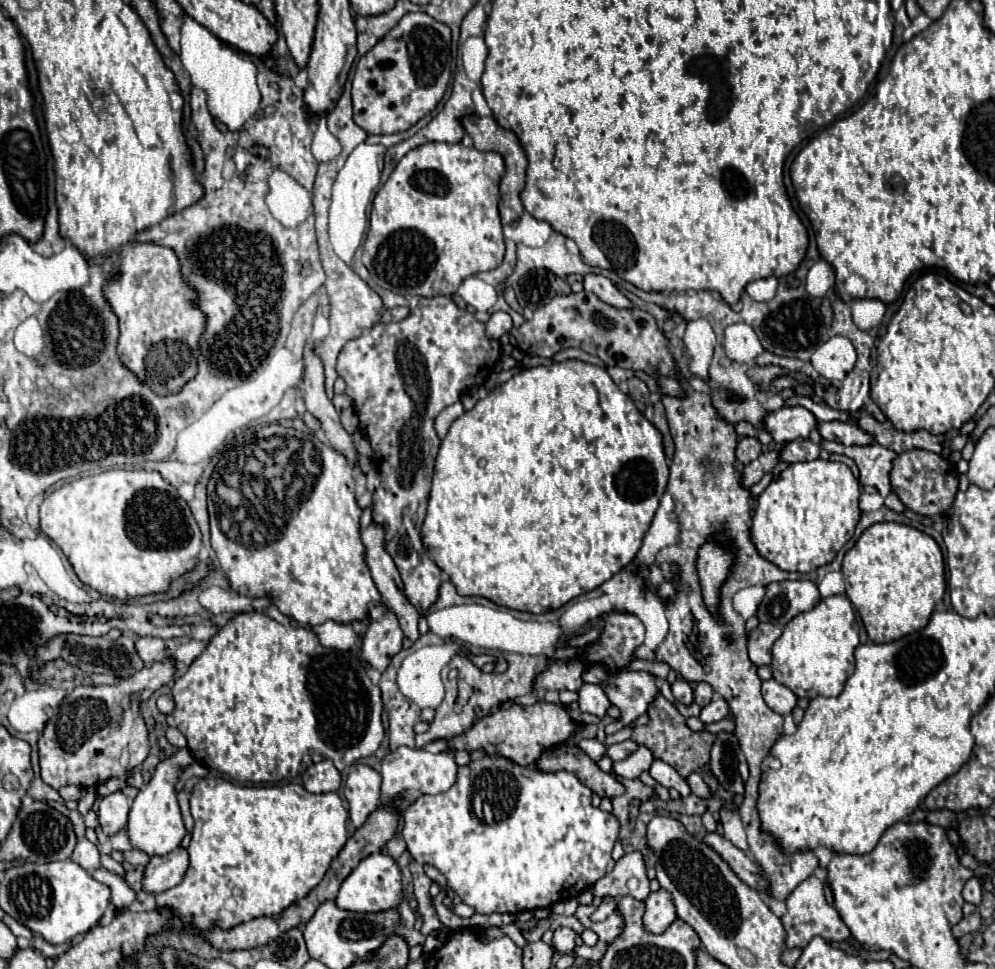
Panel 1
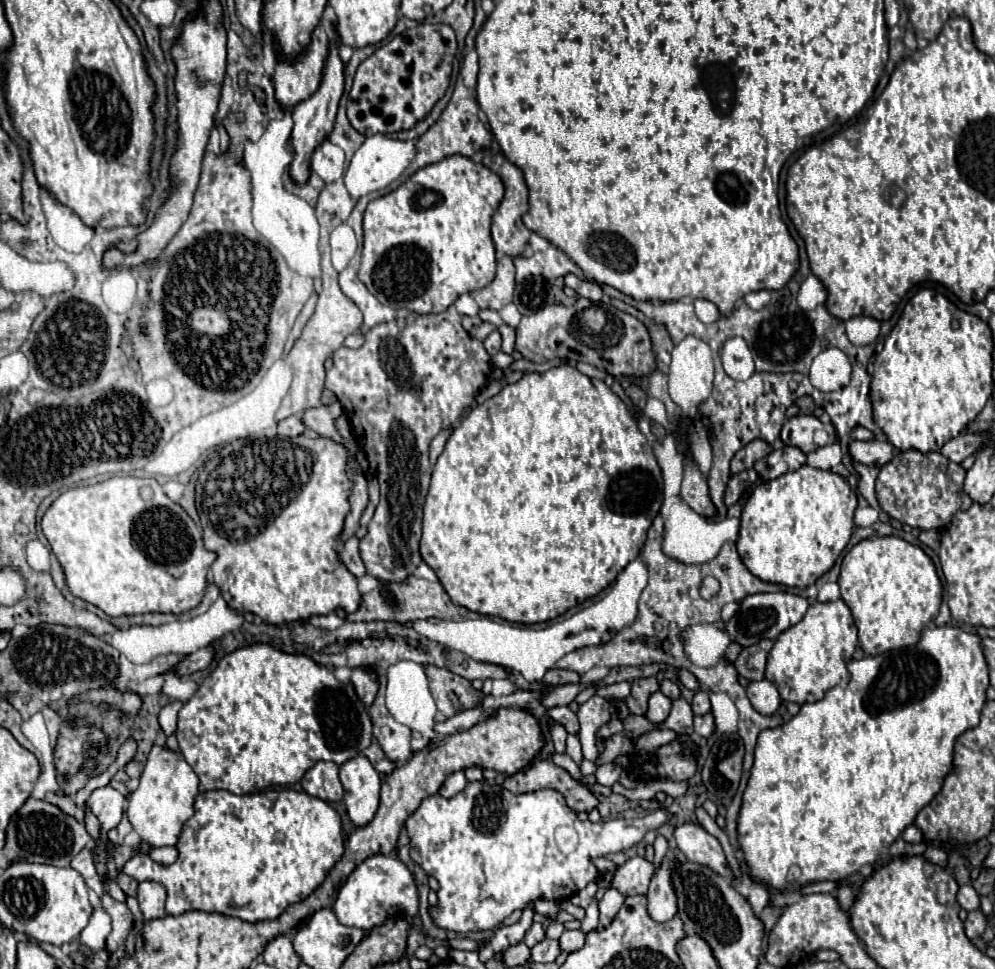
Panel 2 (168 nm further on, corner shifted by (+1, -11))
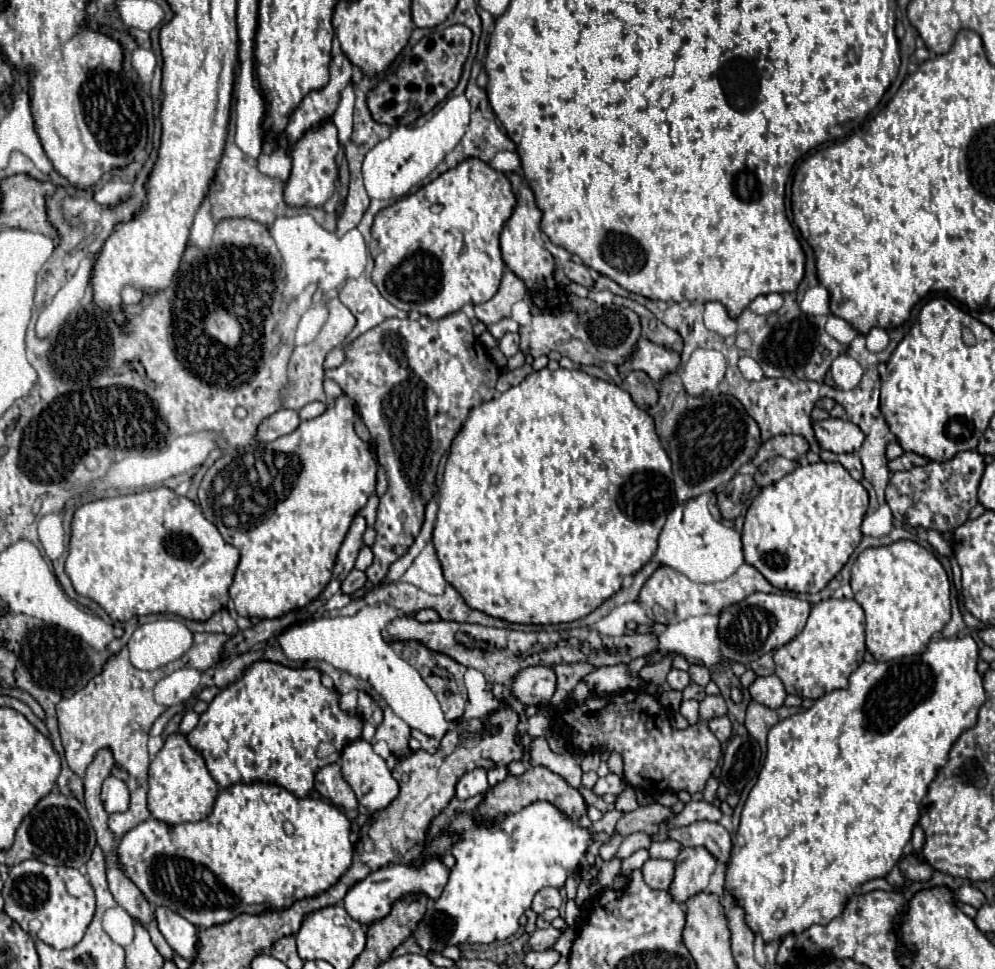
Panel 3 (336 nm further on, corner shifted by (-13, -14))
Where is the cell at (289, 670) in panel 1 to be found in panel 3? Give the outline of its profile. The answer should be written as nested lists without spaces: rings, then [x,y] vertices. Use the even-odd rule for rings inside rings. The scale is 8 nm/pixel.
[[[258,660],[244,670],[244,674],[222,688],[220,694],[208,704],[208,710],[200,714],[198,726],[186,736],[188,744],[200,752],[210,776],[224,790],[234,784],[282,784],[296,796],[306,796],[314,786],[314,774],[318,768],[338,762],[346,744],[362,738],[362,716],[358,712],[344,712],[340,708],[340,694],[336,688],[322,686],[322,674],[316,668],[288,668],[268,660]],[[330,742],[334,752],[326,758],[318,758],[318,746]]]

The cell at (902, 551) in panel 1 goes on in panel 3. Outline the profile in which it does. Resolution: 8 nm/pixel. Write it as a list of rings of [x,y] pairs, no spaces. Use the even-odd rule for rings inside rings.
[[[910,540],[866,548],[852,566],[854,600],[866,614],[866,648],[880,662],[926,650],[934,632],[950,620],[950,580],[932,552]]]

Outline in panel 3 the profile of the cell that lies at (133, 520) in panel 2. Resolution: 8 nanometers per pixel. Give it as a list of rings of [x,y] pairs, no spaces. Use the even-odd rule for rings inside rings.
[[[162,486],[124,496],[98,498],[78,506],[72,518],[66,574],[74,590],[98,602],[112,620],[126,622],[146,614],[176,614],[180,618],[204,622],[226,606],[228,586],[232,584],[238,560],[240,552],[224,542],[218,528],[204,518],[192,500]]]

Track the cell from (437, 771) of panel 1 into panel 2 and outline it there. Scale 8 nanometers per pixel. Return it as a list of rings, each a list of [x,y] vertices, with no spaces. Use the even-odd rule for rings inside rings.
[[[456,771],[456,773],[452,773],[446,781],[444,781],[444,785],[442,785],[442,789],[440,789],[440,795],[442,797],[454,797],[456,793],[460,793],[464,787],[466,787],[466,777],[464,777],[464,771]]]

